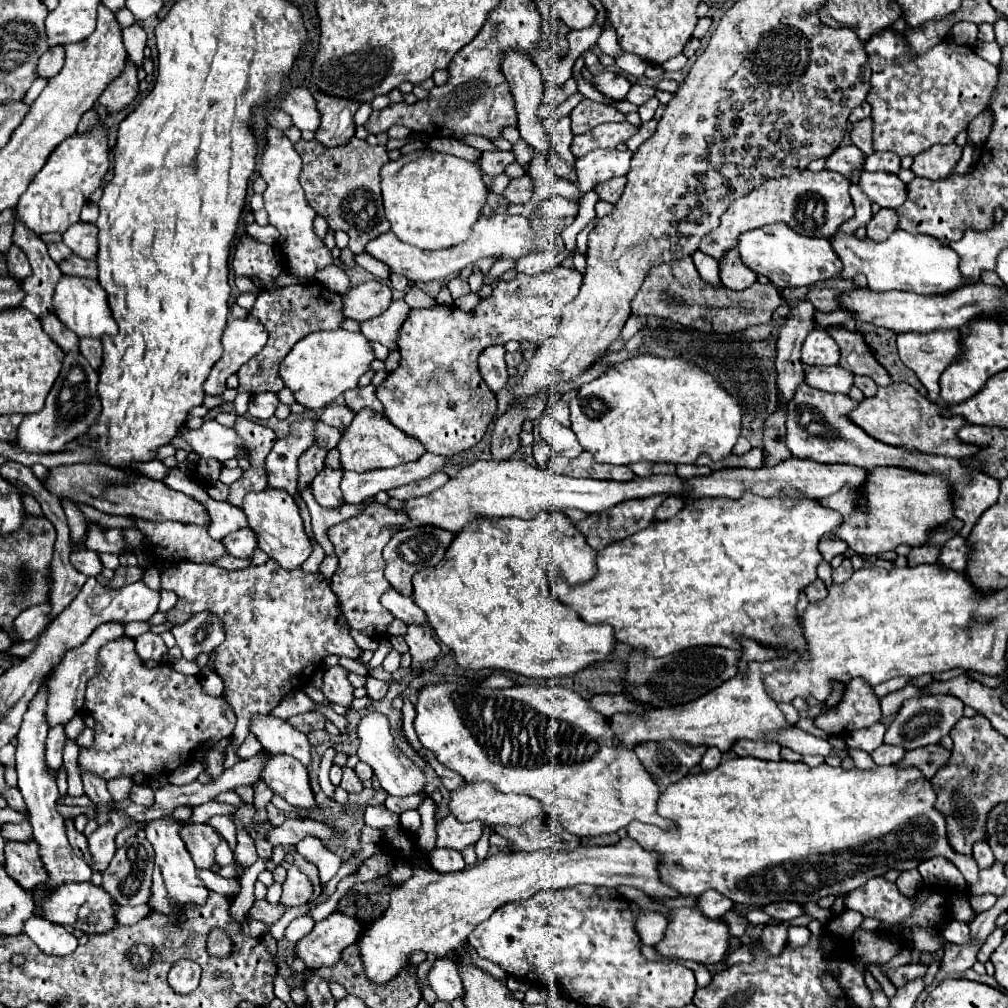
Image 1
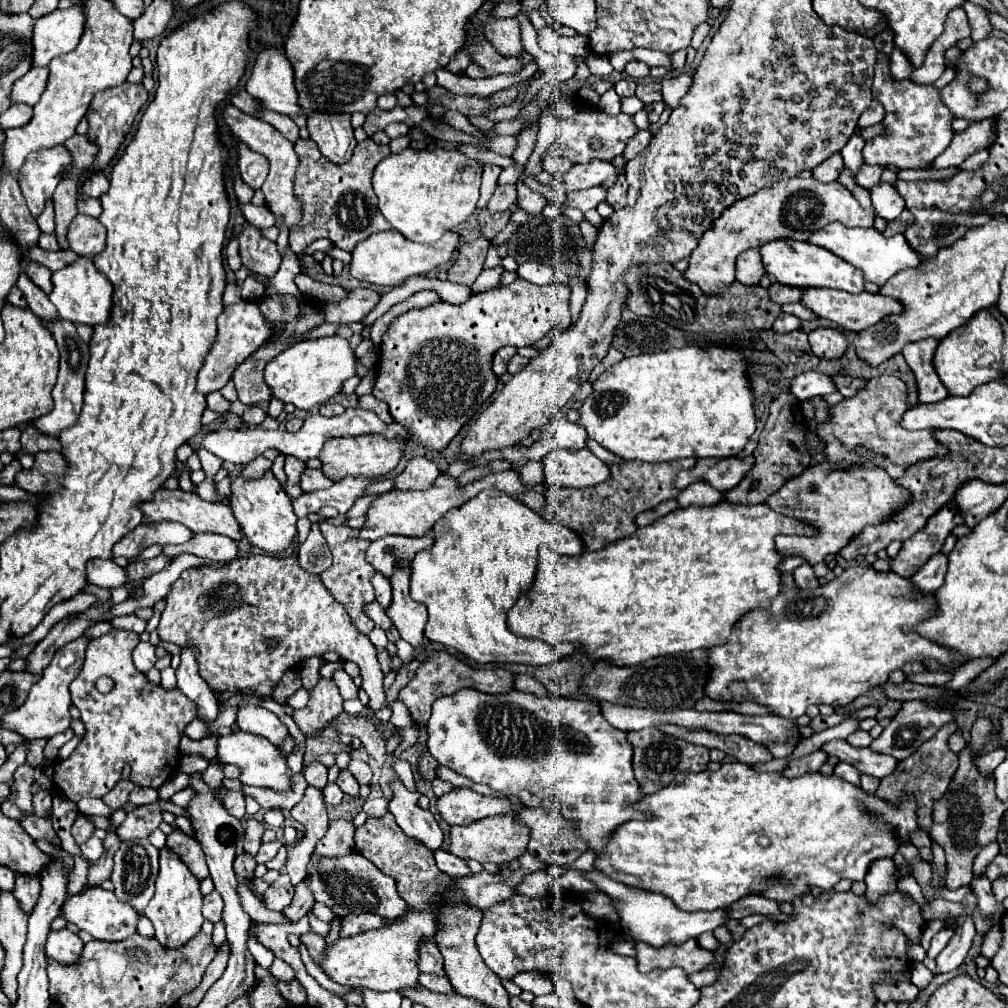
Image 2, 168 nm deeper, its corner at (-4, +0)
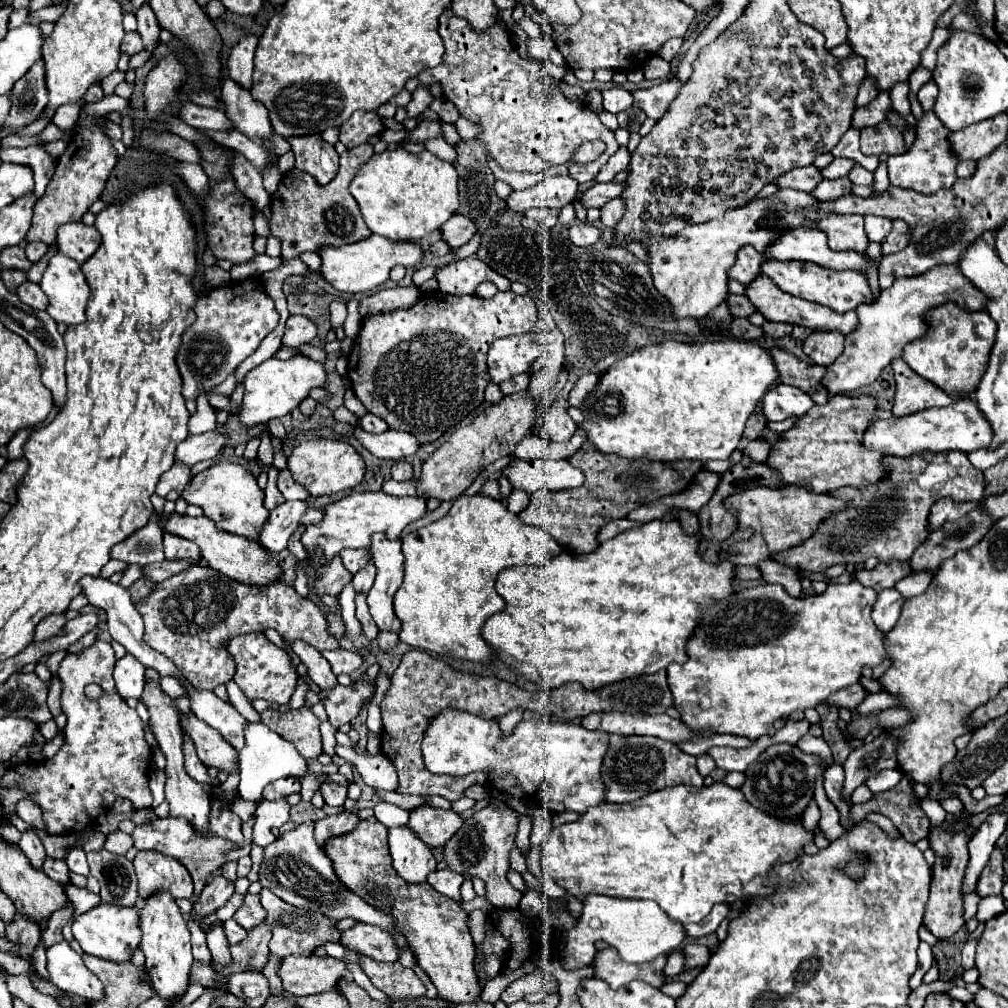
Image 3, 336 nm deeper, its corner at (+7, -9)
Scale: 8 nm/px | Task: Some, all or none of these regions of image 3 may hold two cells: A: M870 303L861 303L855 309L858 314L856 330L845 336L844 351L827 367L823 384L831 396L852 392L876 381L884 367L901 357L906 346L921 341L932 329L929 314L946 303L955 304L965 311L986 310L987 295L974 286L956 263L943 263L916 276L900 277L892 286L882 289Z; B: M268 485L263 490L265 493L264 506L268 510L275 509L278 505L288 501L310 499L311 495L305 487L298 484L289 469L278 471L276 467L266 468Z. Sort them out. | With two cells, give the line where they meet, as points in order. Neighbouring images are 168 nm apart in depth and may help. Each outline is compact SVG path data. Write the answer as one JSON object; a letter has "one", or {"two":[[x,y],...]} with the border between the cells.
{"A":"one","B":{"two":[[279,471],[276,485],[285,499]]}}

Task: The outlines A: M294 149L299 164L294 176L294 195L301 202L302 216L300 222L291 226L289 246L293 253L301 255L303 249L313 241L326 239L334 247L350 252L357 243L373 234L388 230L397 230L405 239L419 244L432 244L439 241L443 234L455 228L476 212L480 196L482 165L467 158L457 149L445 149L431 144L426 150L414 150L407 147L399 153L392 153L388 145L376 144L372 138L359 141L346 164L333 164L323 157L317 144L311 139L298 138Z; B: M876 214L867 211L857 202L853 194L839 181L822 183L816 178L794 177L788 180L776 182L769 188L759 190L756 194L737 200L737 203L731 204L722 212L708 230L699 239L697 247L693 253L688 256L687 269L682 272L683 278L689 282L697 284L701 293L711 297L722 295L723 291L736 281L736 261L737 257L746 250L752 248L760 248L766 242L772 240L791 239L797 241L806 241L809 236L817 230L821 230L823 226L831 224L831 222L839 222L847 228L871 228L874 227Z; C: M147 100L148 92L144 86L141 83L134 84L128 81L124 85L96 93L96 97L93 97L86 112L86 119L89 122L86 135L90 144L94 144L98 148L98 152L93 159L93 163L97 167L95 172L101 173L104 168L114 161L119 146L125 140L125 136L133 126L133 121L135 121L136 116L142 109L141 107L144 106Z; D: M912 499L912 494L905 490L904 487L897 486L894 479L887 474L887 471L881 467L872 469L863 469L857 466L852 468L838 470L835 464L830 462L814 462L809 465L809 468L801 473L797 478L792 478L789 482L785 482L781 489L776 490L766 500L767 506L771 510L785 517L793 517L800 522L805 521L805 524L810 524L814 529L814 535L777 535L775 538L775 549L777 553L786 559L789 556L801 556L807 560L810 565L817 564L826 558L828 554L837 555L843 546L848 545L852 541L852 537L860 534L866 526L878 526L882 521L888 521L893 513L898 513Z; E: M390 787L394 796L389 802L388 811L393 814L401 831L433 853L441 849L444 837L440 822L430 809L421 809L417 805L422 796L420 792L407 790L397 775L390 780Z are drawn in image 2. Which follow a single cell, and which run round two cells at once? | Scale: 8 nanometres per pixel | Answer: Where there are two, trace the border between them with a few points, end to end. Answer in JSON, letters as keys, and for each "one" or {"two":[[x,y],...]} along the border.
{"A":{"two":[[391,153],[372,171],[371,187],[376,197],[376,206],[392,228]]},"B":"one","C":"one","D":"one","E":"one"}

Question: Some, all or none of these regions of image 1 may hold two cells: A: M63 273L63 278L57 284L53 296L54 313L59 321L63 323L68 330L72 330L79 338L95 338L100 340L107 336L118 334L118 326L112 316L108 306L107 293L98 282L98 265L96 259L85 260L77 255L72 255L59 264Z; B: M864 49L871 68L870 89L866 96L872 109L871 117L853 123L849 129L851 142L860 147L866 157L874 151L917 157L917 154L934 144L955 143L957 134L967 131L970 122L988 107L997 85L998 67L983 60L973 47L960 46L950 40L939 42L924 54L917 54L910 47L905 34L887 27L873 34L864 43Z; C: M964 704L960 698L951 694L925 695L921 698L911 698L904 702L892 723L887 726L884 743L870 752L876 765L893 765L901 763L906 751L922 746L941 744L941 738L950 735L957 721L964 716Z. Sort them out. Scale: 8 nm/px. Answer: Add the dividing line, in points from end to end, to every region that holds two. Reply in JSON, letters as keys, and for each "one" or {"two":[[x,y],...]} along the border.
{"A":{"two":[[63,275],[77,275],[97,279]]},"B":{"two":[[871,117],[872,145],[874,150]]},"C":{"two":[[883,743],[900,745],[905,751]]}}

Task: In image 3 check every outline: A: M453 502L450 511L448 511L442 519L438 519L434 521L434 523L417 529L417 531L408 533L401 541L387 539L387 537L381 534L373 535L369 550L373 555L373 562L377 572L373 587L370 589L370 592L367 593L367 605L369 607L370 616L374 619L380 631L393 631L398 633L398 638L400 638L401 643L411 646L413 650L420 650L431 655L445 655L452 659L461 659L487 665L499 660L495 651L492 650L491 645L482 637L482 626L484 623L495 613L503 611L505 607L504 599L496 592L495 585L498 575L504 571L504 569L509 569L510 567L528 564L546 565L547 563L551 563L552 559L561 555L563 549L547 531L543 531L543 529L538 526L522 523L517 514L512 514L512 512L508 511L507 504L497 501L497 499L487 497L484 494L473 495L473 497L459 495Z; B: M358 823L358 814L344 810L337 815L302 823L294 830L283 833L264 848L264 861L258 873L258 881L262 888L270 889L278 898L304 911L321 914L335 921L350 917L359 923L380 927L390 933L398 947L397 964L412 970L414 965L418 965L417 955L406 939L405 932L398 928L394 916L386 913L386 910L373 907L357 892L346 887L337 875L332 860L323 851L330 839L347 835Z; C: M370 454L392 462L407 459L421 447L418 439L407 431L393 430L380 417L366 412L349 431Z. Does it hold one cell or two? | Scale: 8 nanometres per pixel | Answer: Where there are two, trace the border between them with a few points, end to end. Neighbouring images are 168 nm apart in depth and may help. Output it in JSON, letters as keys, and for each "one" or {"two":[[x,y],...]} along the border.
{"A":{"two":[[401,541],[404,574],[393,595],[393,611],[401,621],[401,629],[397,632]]},"B":{"two":[[316,821],[313,826],[313,839],[322,850]]},"C":{"two":[[357,425],[373,433],[382,432],[389,428]]}}

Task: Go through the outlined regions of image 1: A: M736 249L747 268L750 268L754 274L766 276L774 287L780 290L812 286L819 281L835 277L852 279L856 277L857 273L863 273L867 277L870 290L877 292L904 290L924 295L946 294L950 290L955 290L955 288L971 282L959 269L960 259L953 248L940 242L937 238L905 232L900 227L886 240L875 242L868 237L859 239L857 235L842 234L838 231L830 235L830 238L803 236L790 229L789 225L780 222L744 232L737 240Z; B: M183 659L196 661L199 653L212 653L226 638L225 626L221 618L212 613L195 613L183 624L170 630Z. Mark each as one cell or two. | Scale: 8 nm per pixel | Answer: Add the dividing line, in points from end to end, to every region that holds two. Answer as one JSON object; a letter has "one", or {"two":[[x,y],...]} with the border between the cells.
{"A":{"two":[[830,238],[830,245],[841,262],[838,276]]},"B":"one"}

